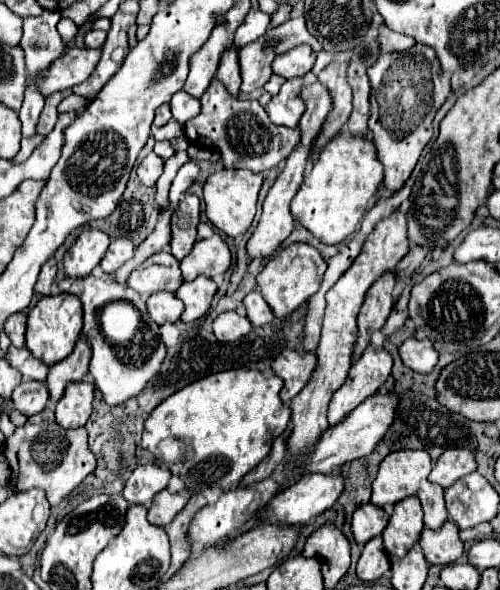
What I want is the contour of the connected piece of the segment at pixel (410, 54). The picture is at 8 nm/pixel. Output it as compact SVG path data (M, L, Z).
M416 43L408 51L380 55L368 69L368 77L372 85L368 127L374 135L372 141L378 161L386 171L384 185L374 195L374 199L380 201L394 197L404 187L422 155L422 149L432 139L432 119L450 93L450 73L442 73L438 69L434 49Z

